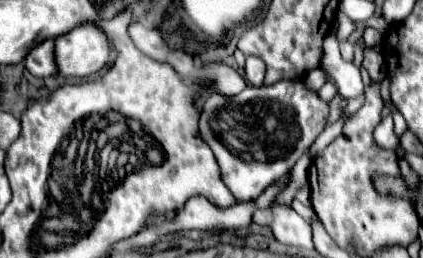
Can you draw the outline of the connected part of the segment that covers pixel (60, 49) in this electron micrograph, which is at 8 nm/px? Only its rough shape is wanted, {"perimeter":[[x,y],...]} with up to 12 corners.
{"perimeter":[[80,24],[54,38],[60,76],[92,76],[106,66],[102,30]]}

